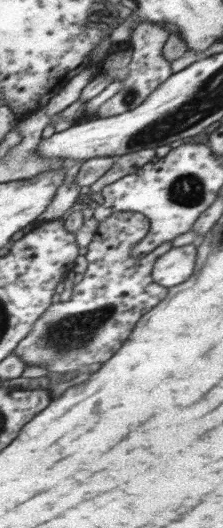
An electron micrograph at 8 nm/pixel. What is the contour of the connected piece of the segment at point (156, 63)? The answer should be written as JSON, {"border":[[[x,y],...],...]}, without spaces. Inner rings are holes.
{"border":[[[143,21],[136,24],[132,29],[129,41],[129,45],[133,48],[133,57],[127,67],[127,69],[129,69],[129,75],[121,82],[123,83],[121,90],[119,90],[115,96],[112,96],[109,100],[105,101],[103,105],[99,106],[99,109],[95,111],[95,114],[85,115],[85,117],[81,117],[81,119],[77,120],[63,120],[60,113],[55,114],[55,116],[51,117],[51,120],[55,122],[54,129],[56,132],[63,132],[63,130],[72,125],[89,121],[91,118],[97,119],[99,117],[118,115],[139,106],[139,103],[142,103],[149,97],[149,94],[151,94],[153,89],[157,89],[162,82],[165,82],[165,80],[173,74],[171,63],[162,56],[162,49],[168,36],[169,31],[165,31],[165,27],[161,27],[161,25],[157,25],[157,23]]]}

